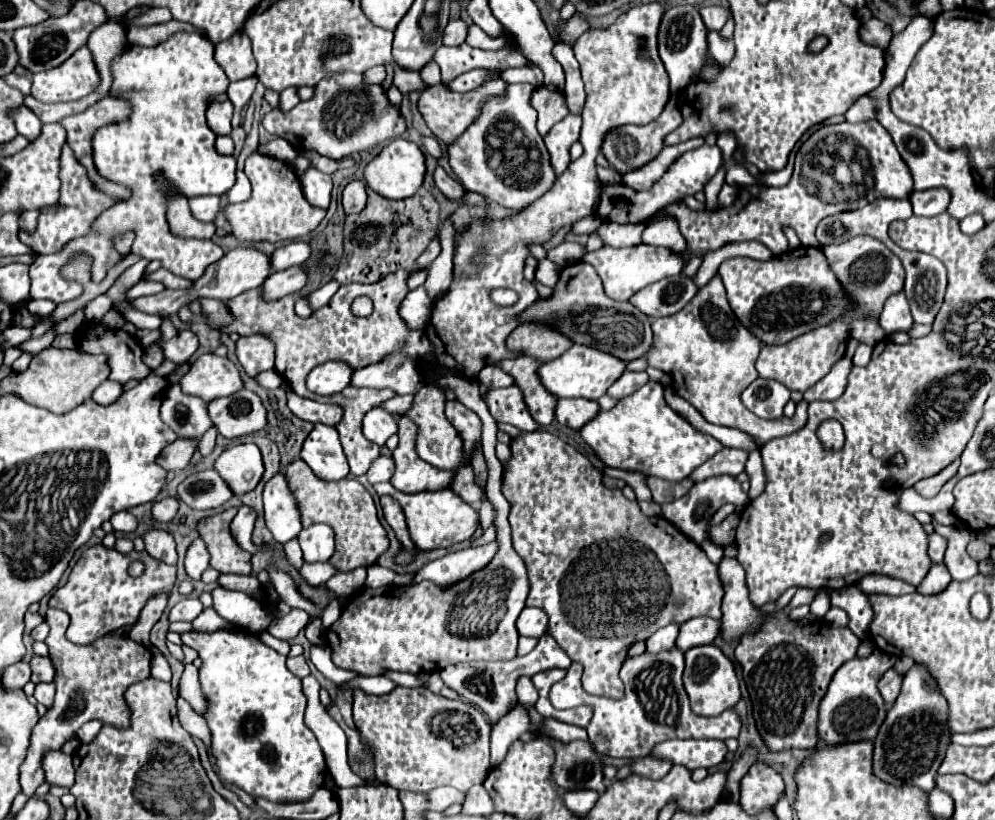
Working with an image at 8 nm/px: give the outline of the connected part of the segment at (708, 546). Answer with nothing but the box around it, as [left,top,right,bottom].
[701,536,723,564]

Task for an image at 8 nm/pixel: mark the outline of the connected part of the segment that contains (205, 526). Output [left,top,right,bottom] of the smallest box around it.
[199,508,251,574]

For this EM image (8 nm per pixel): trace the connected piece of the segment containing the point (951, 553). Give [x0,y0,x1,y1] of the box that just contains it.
[934,524,979,580]

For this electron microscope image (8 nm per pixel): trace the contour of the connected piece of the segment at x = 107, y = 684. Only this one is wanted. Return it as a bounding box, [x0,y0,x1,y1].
[21,608,153,796]

